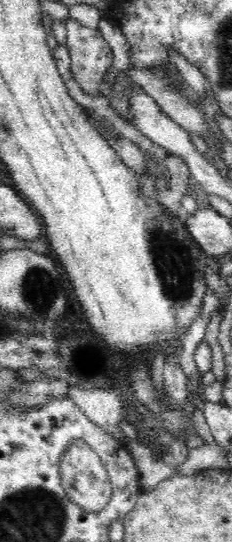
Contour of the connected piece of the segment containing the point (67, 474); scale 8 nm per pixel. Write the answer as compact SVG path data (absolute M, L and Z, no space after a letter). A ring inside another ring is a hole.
M74 440L72 444L68 444L68 450L60 460L60 476L68 497L80 508L88 512L98 512L106 508L112 496L112 483L108 471L98 453L83 440Z

